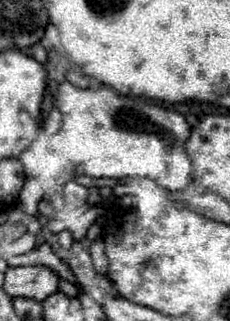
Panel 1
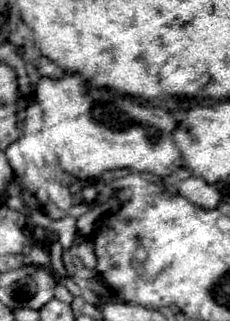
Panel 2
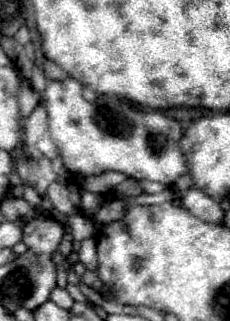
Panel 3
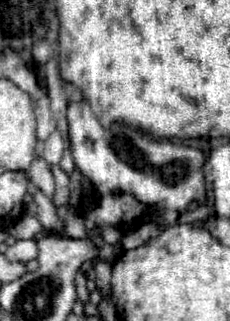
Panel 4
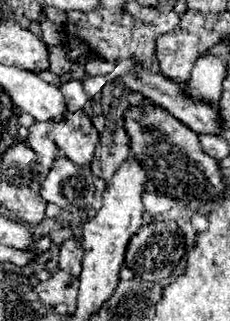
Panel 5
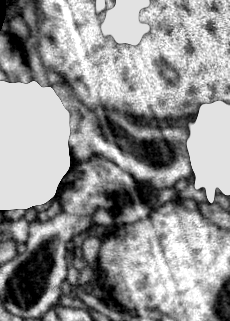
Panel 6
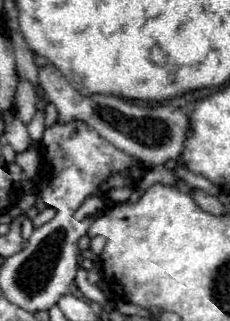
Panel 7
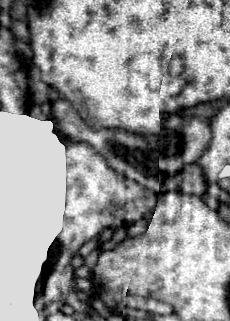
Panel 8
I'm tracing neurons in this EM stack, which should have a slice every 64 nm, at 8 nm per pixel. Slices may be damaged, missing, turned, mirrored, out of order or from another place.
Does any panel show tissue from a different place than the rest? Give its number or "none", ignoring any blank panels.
5

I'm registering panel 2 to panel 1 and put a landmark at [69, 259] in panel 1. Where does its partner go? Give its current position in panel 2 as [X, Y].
[58, 260]

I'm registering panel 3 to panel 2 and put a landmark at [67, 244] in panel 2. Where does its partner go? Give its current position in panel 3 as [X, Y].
[66, 244]

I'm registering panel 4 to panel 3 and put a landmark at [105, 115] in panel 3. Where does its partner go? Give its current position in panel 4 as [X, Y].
[120, 139]

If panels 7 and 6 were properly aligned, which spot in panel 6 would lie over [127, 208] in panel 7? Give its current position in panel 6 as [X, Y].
[141, 228]

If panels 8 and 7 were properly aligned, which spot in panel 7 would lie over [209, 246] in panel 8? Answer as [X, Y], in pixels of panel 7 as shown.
[196, 240]

